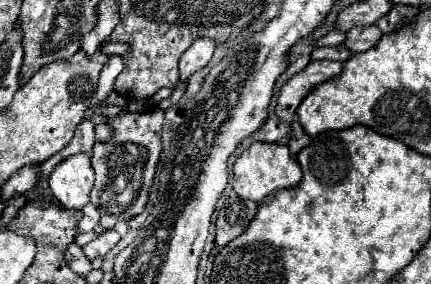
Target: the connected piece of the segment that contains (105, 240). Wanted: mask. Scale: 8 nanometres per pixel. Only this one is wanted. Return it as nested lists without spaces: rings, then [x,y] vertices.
[[[112,229],[110,233],[100,233],[100,237],[98,239],[94,239],[92,243],[88,243],[88,245],[84,245],[82,249],[84,249],[84,255],[88,257],[88,259],[96,259],[96,257],[104,257],[116,243],[120,241],[120,235]]]

